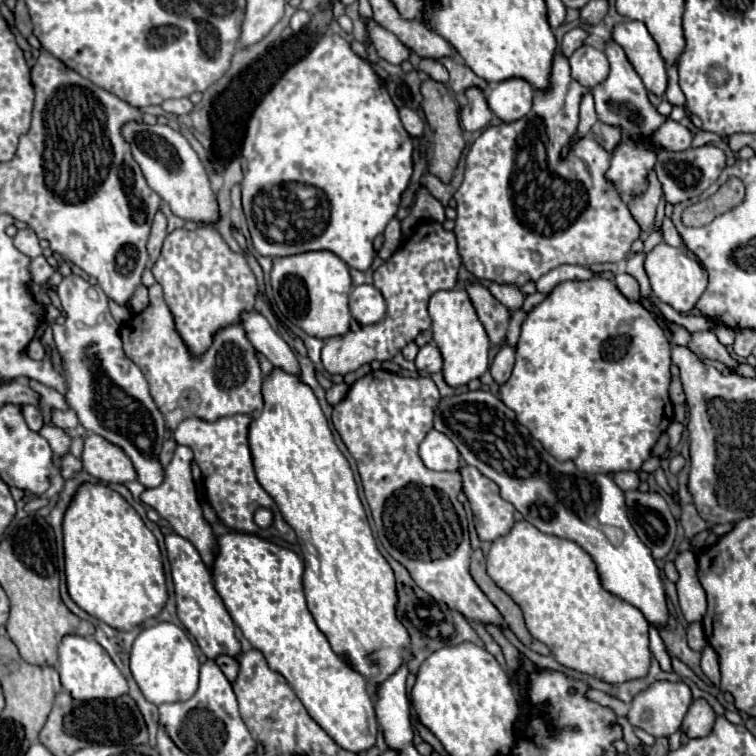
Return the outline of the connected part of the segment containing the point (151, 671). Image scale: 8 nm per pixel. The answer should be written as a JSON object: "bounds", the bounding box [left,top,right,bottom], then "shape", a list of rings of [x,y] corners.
{"bounds":[130,622,200,706],"shape":[[[158,622],[146,626],[134,640],[130,654],[130,670],[146,700],[160,706],[164,702],[188,700],[196,692],[200,662],[194,644],[180,626],[170,622]]]}

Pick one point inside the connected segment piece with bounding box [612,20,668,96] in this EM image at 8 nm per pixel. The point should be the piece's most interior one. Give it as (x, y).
(642, 51)

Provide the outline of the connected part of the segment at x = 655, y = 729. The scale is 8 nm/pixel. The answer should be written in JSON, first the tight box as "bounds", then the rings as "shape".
{"bounds":[628,682,692,736],"shape":[[[656,682],[632,700],[628,720],[652,736],[670,736],[680,730],[690,704],[692,692],[684,682]]]}

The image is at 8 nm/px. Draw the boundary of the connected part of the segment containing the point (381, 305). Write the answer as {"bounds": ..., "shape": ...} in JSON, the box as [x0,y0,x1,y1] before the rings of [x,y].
{"bounds":[350,284,386,326],"shape":[[[360,284],[350,292],[350,314],[364,326],[376,324],[386,314],[386,302],[372,284]]]}

